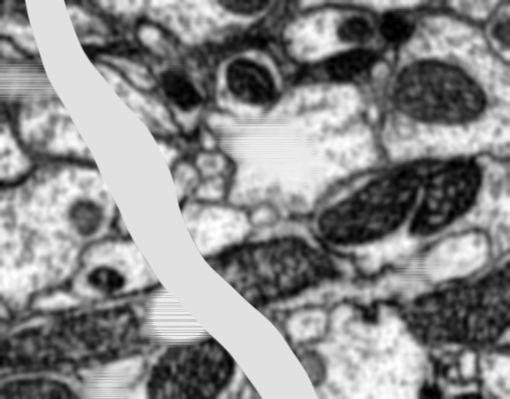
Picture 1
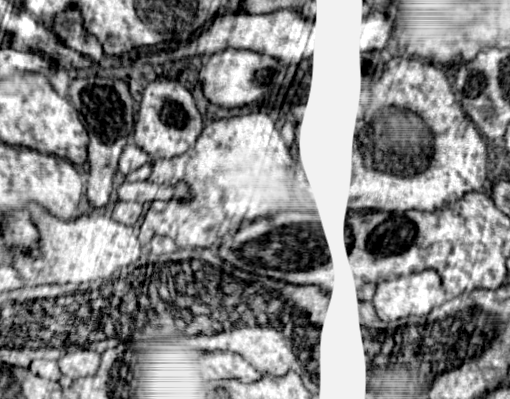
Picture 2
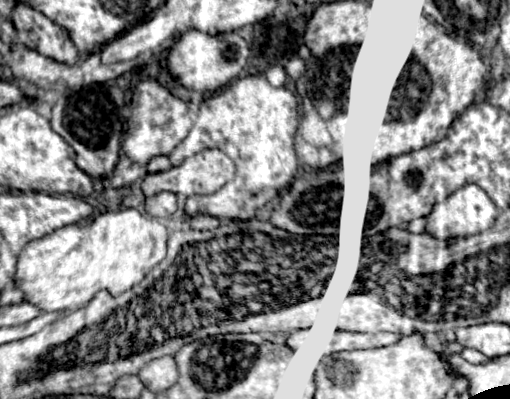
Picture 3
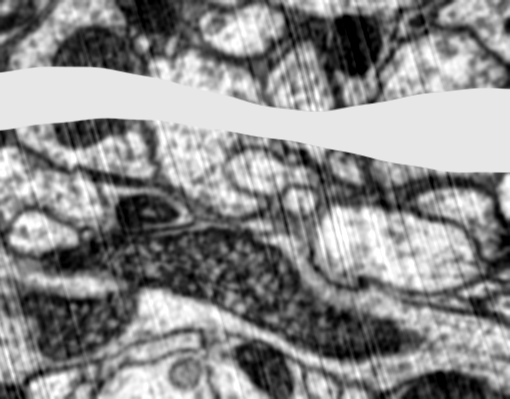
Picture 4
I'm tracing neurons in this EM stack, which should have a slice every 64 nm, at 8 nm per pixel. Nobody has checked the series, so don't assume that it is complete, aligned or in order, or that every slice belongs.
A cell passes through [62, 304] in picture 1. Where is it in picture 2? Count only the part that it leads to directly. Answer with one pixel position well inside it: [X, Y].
[3, 279]

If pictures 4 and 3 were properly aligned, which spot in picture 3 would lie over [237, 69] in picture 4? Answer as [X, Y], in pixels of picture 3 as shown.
[215, 101]

